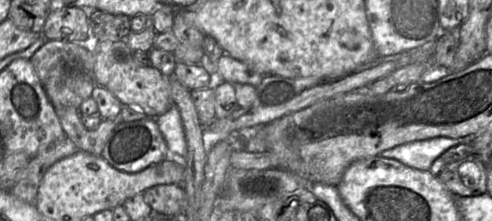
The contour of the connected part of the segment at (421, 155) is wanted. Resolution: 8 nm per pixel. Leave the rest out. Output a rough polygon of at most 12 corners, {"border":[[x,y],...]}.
{"border":[[474,136],[401,144],[379,156],[428,171],[446,150]]}

